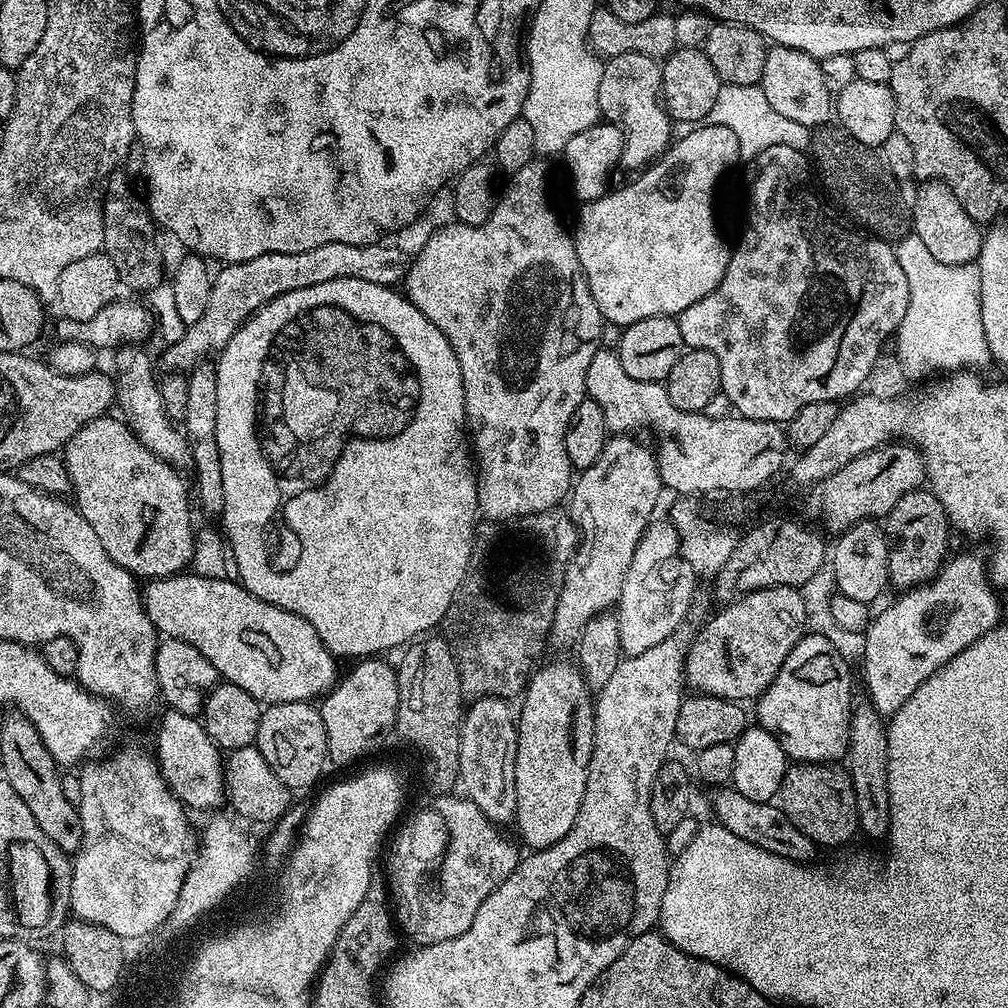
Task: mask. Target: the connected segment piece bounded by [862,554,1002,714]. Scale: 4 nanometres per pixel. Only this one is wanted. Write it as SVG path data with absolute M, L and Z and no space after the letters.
M952 554L928 583L907 589L877 616L875 613L862 636L864 684L873 708L881 714L897 712L930 674L997 627L1002 617L996 595L985 561Z

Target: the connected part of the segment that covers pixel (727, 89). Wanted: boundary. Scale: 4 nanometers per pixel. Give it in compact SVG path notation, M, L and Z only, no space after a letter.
M724 84L718 94L718 102L714 102L714 110L710 110L707 123L714 126L726 126L734 130L734 138L740 143L740 155L748 162L755 161L762 150L770 150L770 146L794 146L801 150L807 149L813 143L813 133L802 122L790 122L766 102L766 94L754 84L738 86Z

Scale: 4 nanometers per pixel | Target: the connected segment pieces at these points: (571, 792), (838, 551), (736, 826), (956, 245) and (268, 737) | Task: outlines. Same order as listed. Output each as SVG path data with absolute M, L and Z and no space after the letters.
M552 660L538 668L529 675L522 692L524 705L521 706L520 712L518 708L514 766L514 786L518 790L514 825L516 824L517 830L520 831L519 839L524 839L529 844L527 847L532 850L554 846L554 842L570 834L578 818L578 810L582 806L586 790L596 721L593 693L588 691L588 684L573 661L571 664L568 660Z
M875 519L859 520L835 537L836 545L830 548L830 569L835 580L835 591L867 606L874 605L876 599L889 587L888 550L890 541L885 529L880 528Z
M731 786L717 792L720 793L711 801L711 811L714 813L715 823L730 830L730 834L738 834L738 838L762 850L770 850L770 854L778 854L782 858L793 860L796 864L815 861L812 859L815 858L816 852L818 853L818 845L810 838L806 838L806 834L802 834L802 830L798 830L798 826L794 826L794 822L790 822L790 818L786 818L784 811L775 803L754 802L738 794Z
M939 182L921 183L915 189L915 195L916 206L912 223L926 250L930 250L930 254L938 258L938 262L946 262L946 266L976 264L980 258L984 232L981 225L972 220L970 214L966 214L956 195Z
M307 700L269 704L261 711L255 746L270 762L270 770L282 778L287 788L308 788L324 772L329 763L326 746L326 726L322 726L322 714L315 703Z

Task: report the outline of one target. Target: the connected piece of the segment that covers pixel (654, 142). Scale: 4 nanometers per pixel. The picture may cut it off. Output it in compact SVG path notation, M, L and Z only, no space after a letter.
M633 52L613 56L604 64L602 82L598 86L601 117L624 133L619 163L625 164L628 168L636 168L635 170L643 170L653 162L659 161L674 140L674 121L662 103L660 69L661 65L651 56Z

